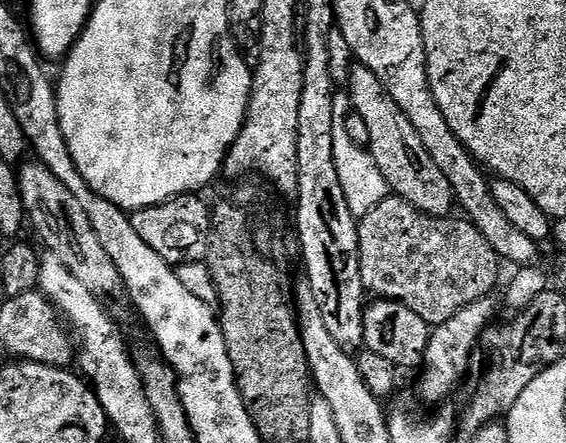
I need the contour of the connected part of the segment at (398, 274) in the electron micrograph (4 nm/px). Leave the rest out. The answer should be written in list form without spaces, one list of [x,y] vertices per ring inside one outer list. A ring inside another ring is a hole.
[[[393,194],[380,201],[357,223],[360,271],[365,291],[369,295],[376,294],[372,296],[380,300],[406,304],[406,308],[418,312],[418,316],[422,316],[432,328],[450,320],[450,316],[466,308],[466,304],[474,304],[474,300],[491,295],[500,278],[502,260],[472,222],[457,218],[431,217]]]

